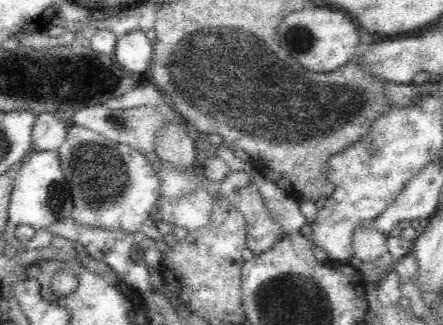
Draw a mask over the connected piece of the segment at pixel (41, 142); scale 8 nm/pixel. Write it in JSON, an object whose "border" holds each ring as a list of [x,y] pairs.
{"border":[[[51,113],[38,115],[32,128],[31,151],[55,151],[66,141],[67,133],[62,118]]]}

